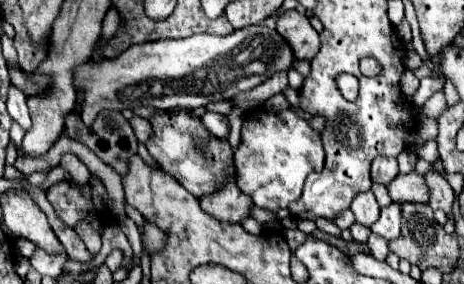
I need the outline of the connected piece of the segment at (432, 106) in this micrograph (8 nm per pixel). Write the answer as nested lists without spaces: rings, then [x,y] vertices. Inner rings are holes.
[[[444,91],[434,93],[423,105],[423,110],[427,117],[437,119],[447,108]]]

